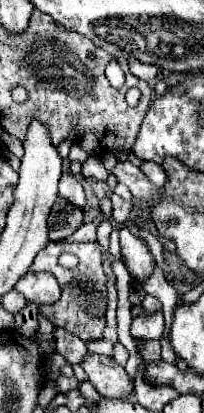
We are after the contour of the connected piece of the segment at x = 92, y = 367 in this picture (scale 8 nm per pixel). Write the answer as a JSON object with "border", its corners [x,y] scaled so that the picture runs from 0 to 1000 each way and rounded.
{"border":[[[431,855],[392,884],[500,961],[637,961],[657,947],[657,927],[618,908],[608,889],[588,889],[549,864]]]}

